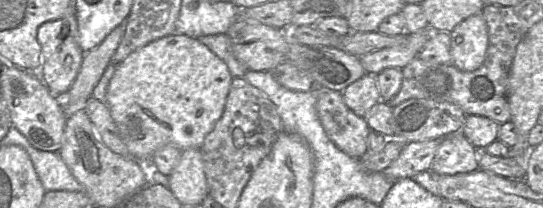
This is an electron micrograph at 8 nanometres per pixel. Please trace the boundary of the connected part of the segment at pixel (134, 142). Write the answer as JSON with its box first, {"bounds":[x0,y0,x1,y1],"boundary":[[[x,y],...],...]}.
{"bounds":[106,34,232,164],"boundary":[[[170,34],[139,48],[116,66],[107,89],[106,104],[131,157],[150,164],[152,155],[166,145],[175,145],[181,150],[200,148],[224,112],[232,80],[226,63],[198,38]]]}

